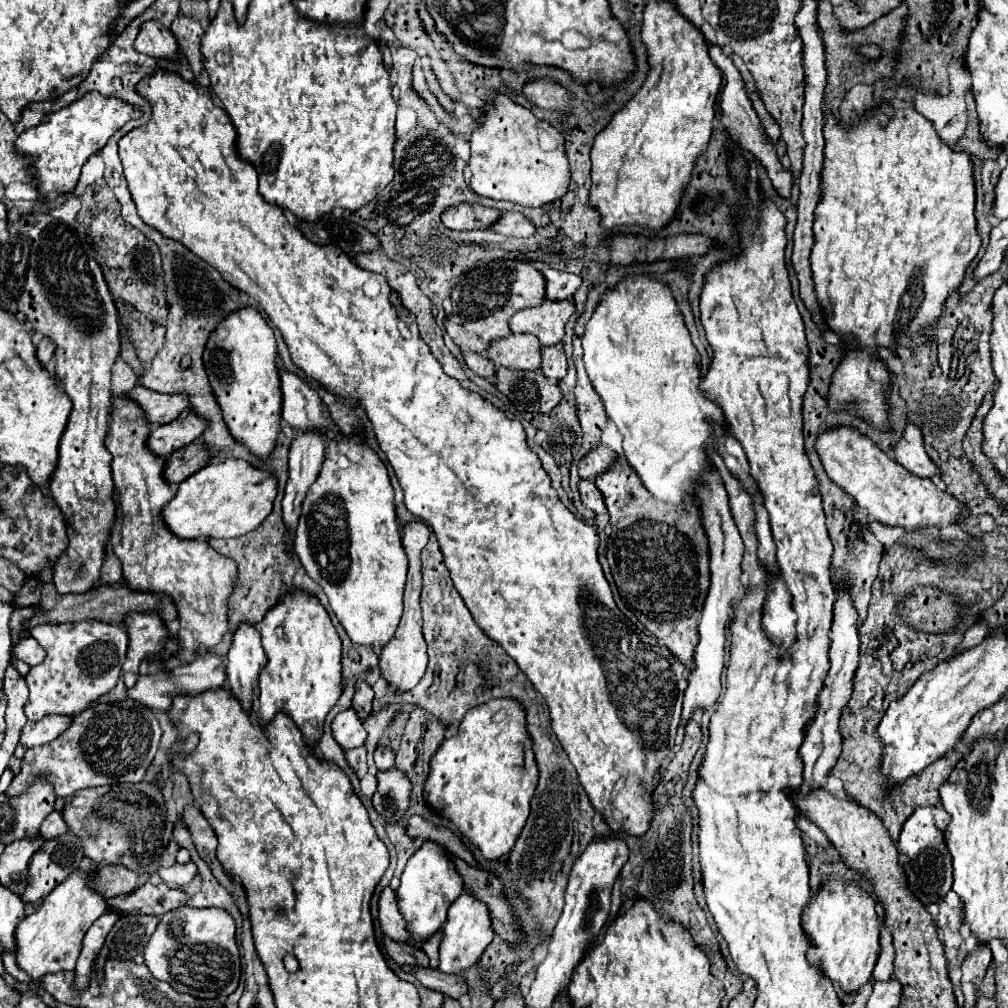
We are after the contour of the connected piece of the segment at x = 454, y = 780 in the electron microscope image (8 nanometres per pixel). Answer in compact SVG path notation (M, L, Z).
M492 699L470 709L456 735L442 741L430 761L424 795L432 809L454 823L486 859L502 859L512 851L530 815L536 781L538 765L524 725L524 709L512 699Z

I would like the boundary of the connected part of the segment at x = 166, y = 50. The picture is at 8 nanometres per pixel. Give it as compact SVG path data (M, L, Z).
M148 21L142 25L136 37L136 49L154 59L178 59L178 43L160 21Z

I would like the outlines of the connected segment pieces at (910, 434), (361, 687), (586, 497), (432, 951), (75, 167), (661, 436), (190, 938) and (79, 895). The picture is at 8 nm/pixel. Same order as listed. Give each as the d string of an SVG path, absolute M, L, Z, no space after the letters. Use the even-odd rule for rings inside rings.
M906 423L904 433L900 435L898 443L894 445L894 455L896 461L908 469L910 473L916 473L918 477L938 477L940 469L932 463L932 459L924 451L924 441L922 433L914 423Z
M356 681L356 693L352 697L352 707L358 711L358 717L364 721L370 711L372 711L372 699L374 699L374 691L368 683L364 681Z
M580 479L578 491L580 491L582 503L584 503L588 509L592 509L594 513L604 513L604 511L606 511L604 499L602 499L602 495L598 493L598 487L594 485L594 481L584 481L584 479Z
M440 929L424 943L424 953L428 955L428 959L430 959L430 967L432 969L438 969L438 947L440 947Z
M86 93L68 107L50 113L50 119L46 123L40 123L24 131L16 139L16 151L34 159L32 167L36 173L36 187L42 197L46 197L50 191L70 193L74 191L80 179L80 169L86 163L86 159L98 153L124 123L138 117L142 117L142 111L118 97Z
M624 275L612 289L608 289L600 297L598 307L594 309L592 317L586 323L582 335L582 347L584 347L584 365L590 375L590 381L596 393L600 395L608 417L616 423L622 435L624 457L656 499L682 507L684 495L690 495L692 501L696 503L694 487L696 487L696 479L706 467L708 445L714 447L724 457L724 463L732 471L732 475L736 475L752 495L756 493L756 485L750 479L748 461L740 443L734 437L720 437L720 439L710 437L712 425L704 421L706 415L712 417L716 423L722 423L724 415L720 407L698 389L700 357L690 341L690 333L684 325L682 313L666 283L642 275Z
M178 907L162 917L158 929L150 937L144 949L144 961L150 973L170 983L176 991L188 993L198 999L220 999L224 1001L236 991L240 981L240 951L234 941L236 925L224 909L194 909Z
M94 867L88 871L72 873L68 881L62 881L44 899L44 903L36 913L24 917L24 921L18 925L16 961L18 961L18 967L24 969L32 979L40 979L44 973L74 969L82 949L84 933L108 909L106 899L90 887L92 877L94 877Z

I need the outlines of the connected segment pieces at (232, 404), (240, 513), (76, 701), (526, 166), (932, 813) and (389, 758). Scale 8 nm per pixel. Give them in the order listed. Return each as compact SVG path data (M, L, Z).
M256 307L236 309L216 325L206 343L204 365L232 437L252 453L268 457L280 431L282 393L274 333Z
M244 459L210 463L180 483L176 497L164 509L164 521L168 529L180 539L240 537L262 525L262 521L272 511L276 493L276 475L256 469Z
M102 621L80 623L56 623L36 625L30 635L46 649L46 661L36 665L26 675L30 699L24 713L32 721L40 721L44 715L78 715L90 707L92 701L114 689L120 679L122 665L126 661L126 631L120 625Z
M498 93L492 101L484 103L482 113L484 123L480 123L480 127L472 133L470 139L472 147L472 157L468 163L472 169L470 189L480 197L488 197L494 201L512 201L522 207L542 207L546 203L554 203L556 199L564 197L570 185L570 165L564 153L562 133L554 129L548 121L536 119L530 109L514 103L508 95L502 93Z
M916 807L898 839L898 861L906 871L910 891L924 903L938 903L952 889L952 857L944 843L944 827L950 817L944 807Z
M378 747L374 753L374 761L378 769L390 769L394 767L394 751L390 747Z

